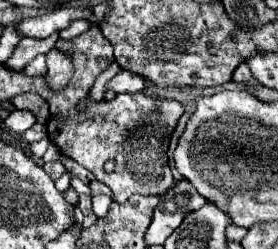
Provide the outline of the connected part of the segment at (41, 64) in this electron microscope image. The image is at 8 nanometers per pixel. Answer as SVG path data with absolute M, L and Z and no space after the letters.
M37 56L37 58L33 58L33 60L23 68L23 74L25 74L25 76L37 76L37 74L43 74L43 72L47 72L45 56Z

